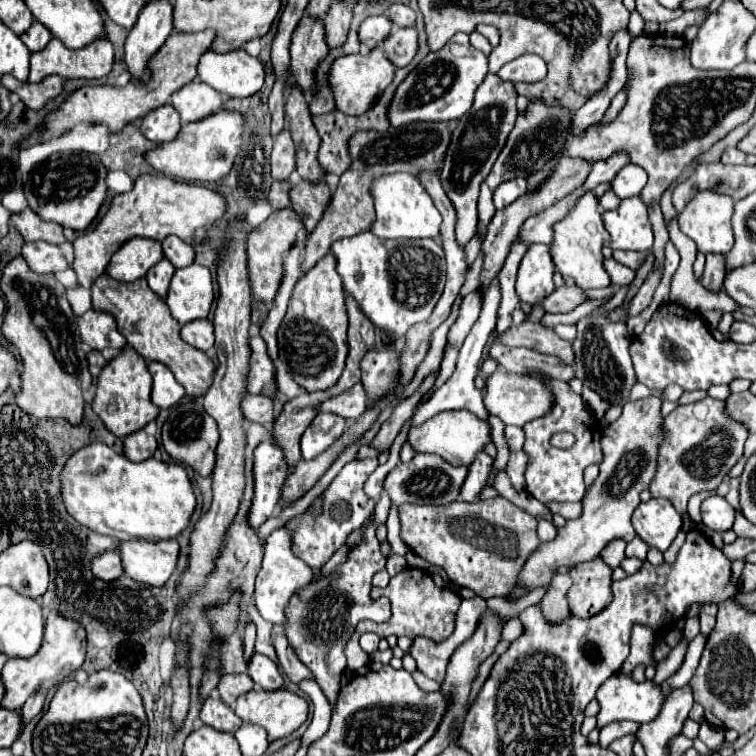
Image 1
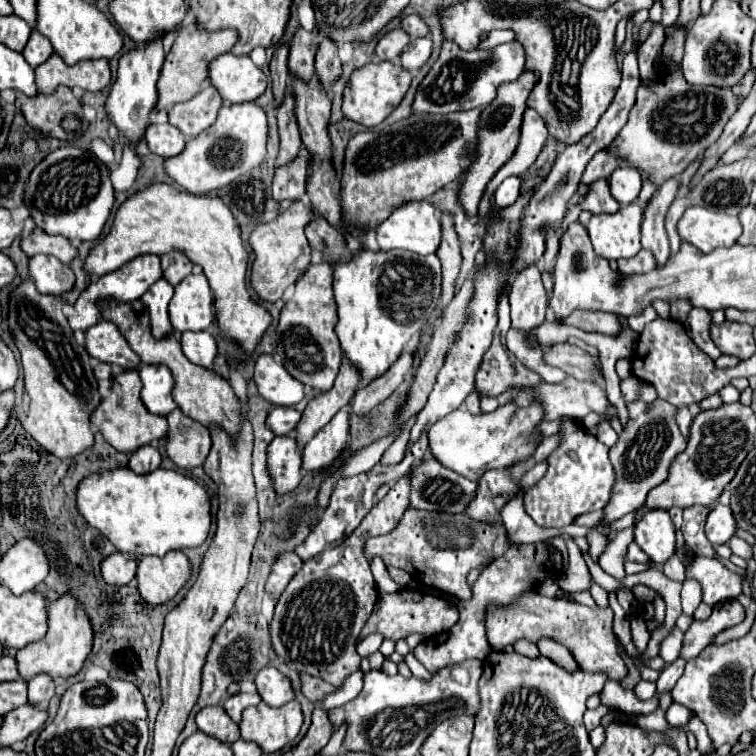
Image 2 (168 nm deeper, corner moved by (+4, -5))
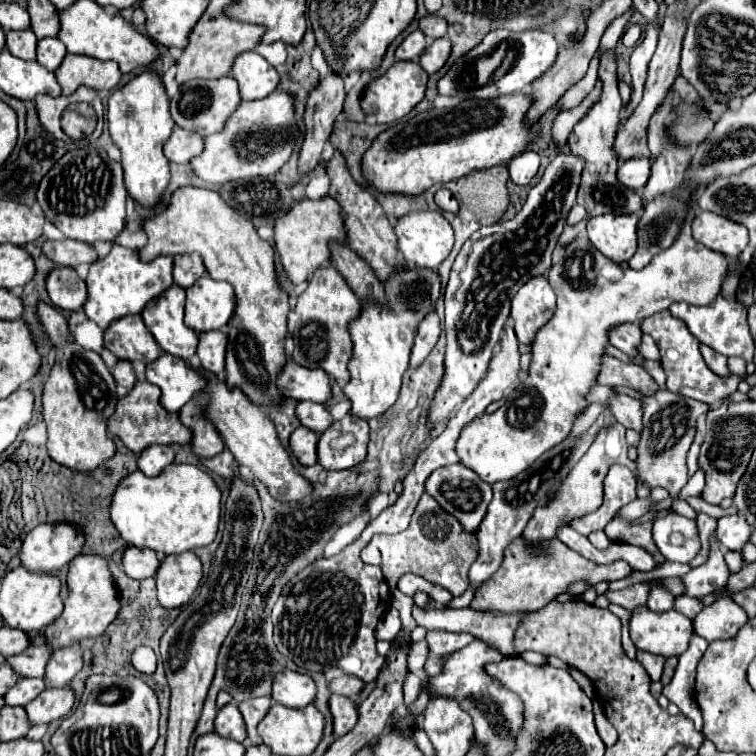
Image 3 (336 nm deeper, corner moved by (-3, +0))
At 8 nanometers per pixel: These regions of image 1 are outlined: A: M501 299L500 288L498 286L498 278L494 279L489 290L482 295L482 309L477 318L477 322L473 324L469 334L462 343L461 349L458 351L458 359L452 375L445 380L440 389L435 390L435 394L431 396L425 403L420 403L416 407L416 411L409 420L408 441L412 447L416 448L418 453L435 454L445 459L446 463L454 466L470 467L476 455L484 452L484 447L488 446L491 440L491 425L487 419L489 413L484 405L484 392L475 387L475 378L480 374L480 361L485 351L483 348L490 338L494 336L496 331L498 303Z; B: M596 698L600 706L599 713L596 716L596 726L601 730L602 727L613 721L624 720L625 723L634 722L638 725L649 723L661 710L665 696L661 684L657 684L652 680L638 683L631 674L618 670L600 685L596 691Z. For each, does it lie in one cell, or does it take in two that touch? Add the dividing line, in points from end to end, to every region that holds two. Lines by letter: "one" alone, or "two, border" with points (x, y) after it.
A: two, border (486, 420), (464, 408), (445, 409), (411, 428)
B: one

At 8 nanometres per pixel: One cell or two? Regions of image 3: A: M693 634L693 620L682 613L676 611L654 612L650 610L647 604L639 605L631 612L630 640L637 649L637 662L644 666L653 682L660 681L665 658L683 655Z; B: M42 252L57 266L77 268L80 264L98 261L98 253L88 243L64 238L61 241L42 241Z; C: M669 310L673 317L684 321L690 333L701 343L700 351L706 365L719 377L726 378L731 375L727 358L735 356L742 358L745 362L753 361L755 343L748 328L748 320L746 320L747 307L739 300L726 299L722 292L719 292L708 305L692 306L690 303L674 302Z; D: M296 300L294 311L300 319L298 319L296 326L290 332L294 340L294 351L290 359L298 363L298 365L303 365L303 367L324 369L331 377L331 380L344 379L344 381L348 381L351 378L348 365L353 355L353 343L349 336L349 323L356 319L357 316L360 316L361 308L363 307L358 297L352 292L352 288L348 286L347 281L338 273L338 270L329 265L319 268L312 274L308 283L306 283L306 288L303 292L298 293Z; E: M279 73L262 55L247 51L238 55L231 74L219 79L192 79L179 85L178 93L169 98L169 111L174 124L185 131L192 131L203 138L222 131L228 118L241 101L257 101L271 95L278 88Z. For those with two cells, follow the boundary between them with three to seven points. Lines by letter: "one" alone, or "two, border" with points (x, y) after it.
A: two, border (637, 650), (645, 650), (665, 657)
B: one
C: two, border (701, 344), (707, 344), (726, 358)
D: one
E: two, border (230, 74), (237, 83), (238, 92), (242, 100)

